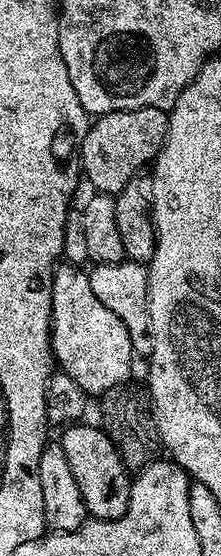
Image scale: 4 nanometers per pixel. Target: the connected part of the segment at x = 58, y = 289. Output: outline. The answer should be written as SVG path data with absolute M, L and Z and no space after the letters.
M63 263L55 270L51 288L51 351L58 368L69 374L73 383L88 395L104 395L111 388L126 386L131 381L131 360L136 360L137 354L131 346L129 331L125 331L125 323L121 323L121 319L117 319L117 315L93 295L87 273L77 265Z

